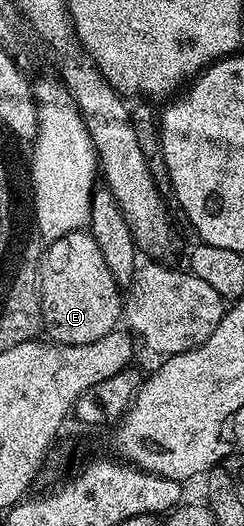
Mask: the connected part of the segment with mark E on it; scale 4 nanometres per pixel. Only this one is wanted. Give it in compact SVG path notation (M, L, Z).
M87 229L75 230L61 239L54 240L42 256L43 265L40 272L40 306L43 314L43 333L53 342L62 346L94 344L102 340L110 331L117 329L122 322L122 290L117 286L110 268L92 239Z

